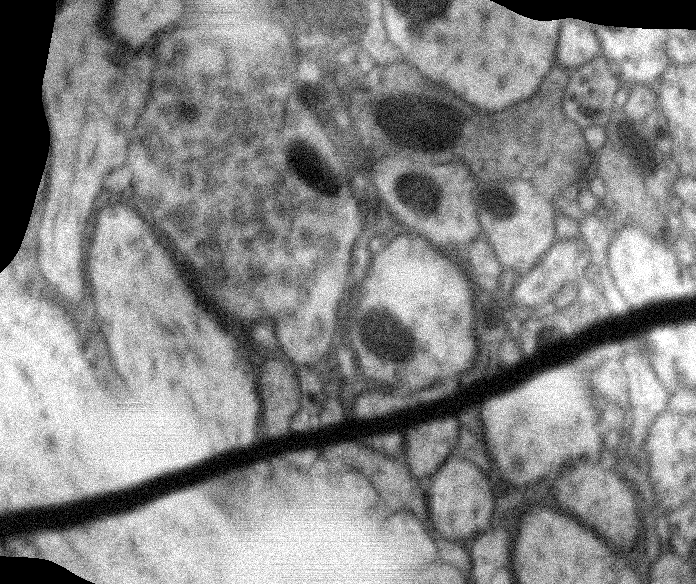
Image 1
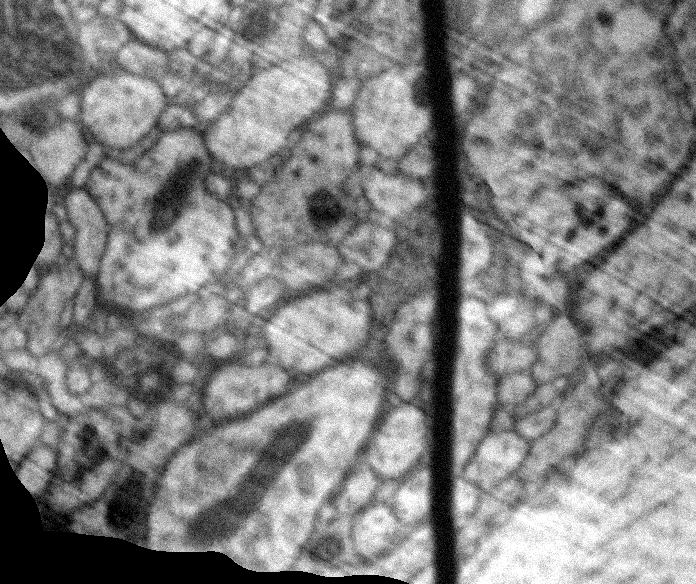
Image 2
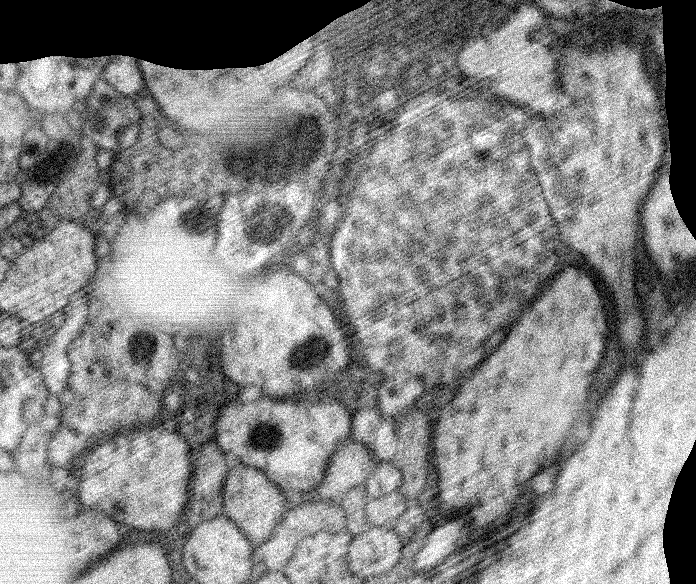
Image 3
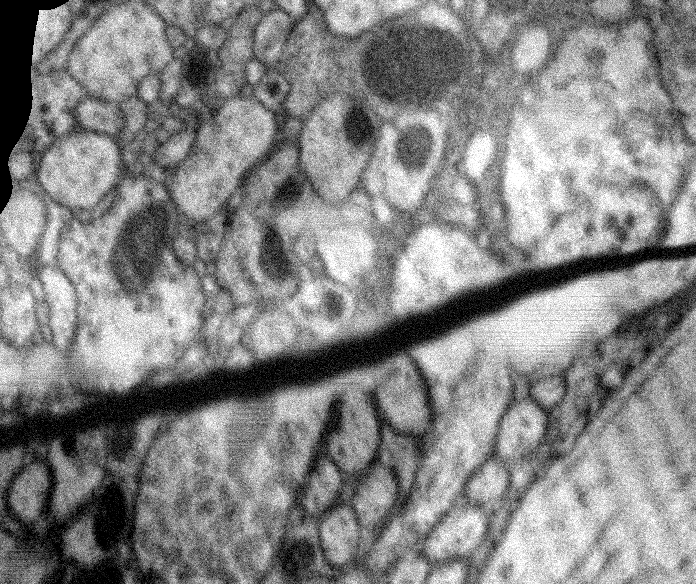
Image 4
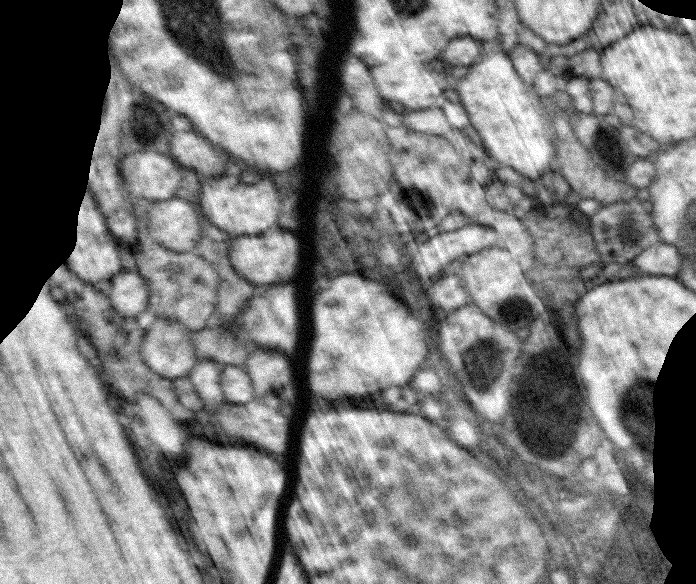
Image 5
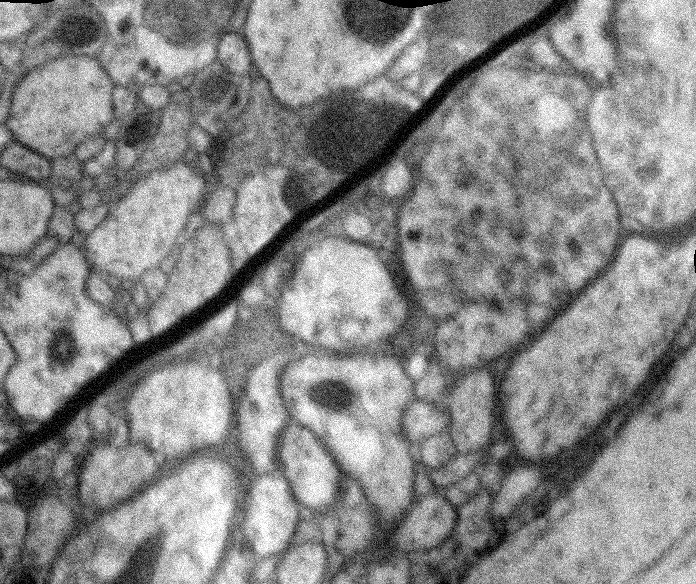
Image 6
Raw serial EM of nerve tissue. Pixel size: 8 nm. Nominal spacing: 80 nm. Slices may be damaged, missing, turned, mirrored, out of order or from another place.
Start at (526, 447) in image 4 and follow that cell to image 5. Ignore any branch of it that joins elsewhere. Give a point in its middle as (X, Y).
(168, 352)

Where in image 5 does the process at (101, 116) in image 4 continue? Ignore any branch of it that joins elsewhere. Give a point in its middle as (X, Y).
(615, 18)

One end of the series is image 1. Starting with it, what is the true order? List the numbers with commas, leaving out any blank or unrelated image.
1, 3, 5, 6, 2, 4

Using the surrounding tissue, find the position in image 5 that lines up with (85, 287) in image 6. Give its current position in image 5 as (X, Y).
(466, 50)

